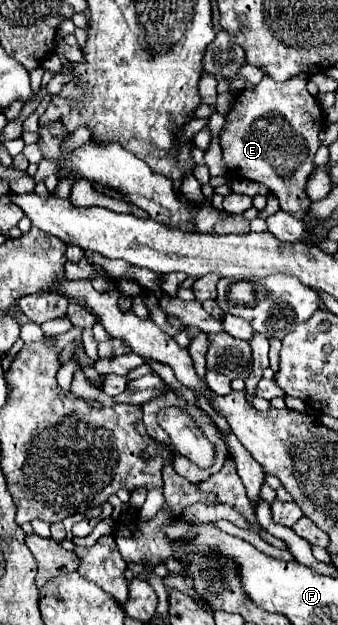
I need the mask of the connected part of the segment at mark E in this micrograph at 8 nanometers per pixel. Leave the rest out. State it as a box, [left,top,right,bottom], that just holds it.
[220,74,322,220]

